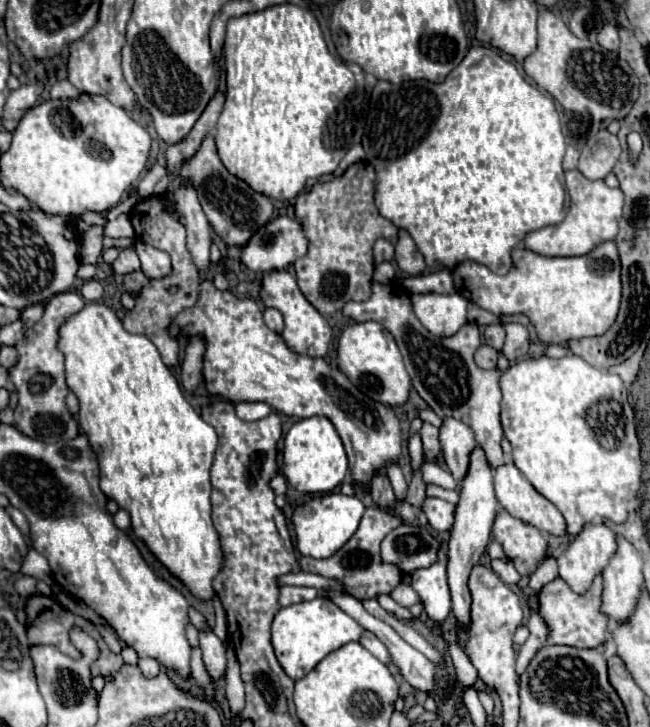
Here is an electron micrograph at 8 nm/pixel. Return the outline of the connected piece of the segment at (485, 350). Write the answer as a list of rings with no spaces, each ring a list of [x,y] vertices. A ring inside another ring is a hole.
[[[483,344],[477,352],[475,352],[475,364],[479,368],[485,368],[485,370],[493,370],[495,364],[497,364],[497,358],[499,358],[499,352],[487,344]]]

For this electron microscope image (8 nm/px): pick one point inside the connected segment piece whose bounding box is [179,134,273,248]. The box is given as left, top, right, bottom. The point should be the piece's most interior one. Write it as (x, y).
(235, 211)

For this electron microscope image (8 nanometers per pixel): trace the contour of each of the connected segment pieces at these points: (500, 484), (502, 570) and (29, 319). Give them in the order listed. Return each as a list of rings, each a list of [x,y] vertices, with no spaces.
[[[507,462],[499,468],[495,468],[495,492],[497,492],[499,504],[507,512],[511,512],[515,518],[529,522],[531,526],[539,528],[543,534],[555,534],[555,536],[565,534],[565,520],[563,520],[561,512],[533,488],[533,484],[523,476],[523,472],[517,470],[517,466],[513,462]]]
[[[503,558],[503,560],[491,560],[491,568],[499,574],[499,578],[507,584],[517,584],[519,582],[519,572],[515,570],[515,566],[511,564],[511,560]]]
[[[33,304],[21,312],[21,321],[27,328],[33,327],[43,315],[45,304]]]

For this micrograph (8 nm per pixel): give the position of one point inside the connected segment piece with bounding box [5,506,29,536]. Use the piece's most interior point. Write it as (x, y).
(16, 516)

